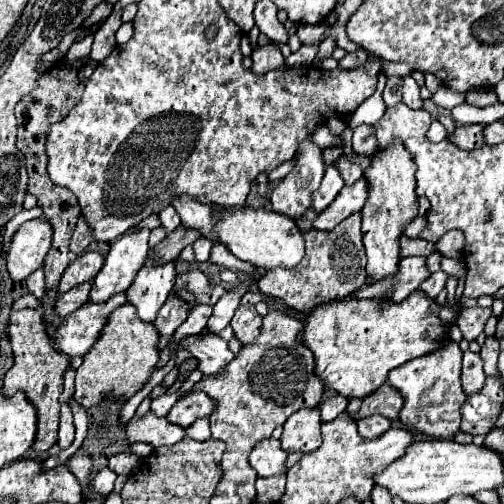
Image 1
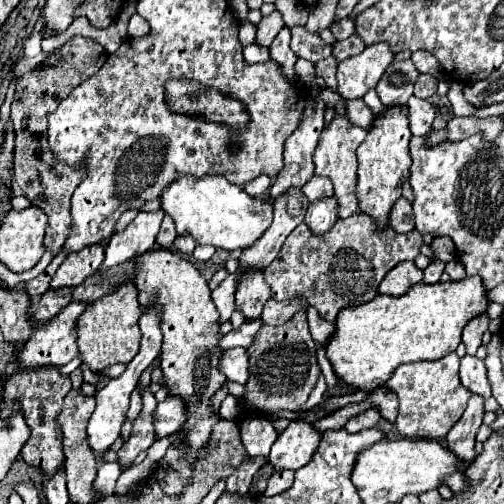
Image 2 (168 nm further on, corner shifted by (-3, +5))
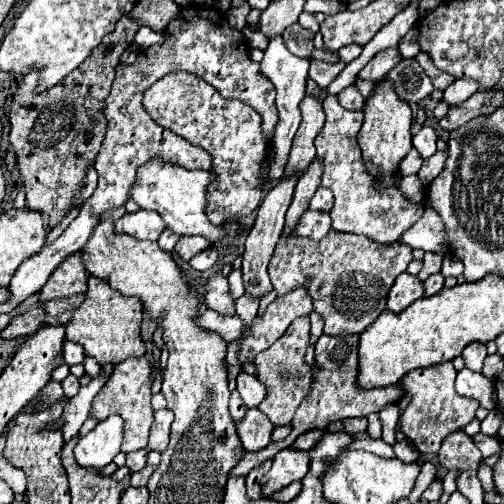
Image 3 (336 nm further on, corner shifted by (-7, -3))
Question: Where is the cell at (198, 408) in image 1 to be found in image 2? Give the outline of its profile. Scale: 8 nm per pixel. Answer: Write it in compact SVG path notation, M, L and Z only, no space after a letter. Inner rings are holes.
M169 396L157 404L157 408L155 408L155 436L157 436L157 440L179 432L179 426L183 426L183 422L187 420L187 414L183 410L185 410L183 400L173 398L173 396Z

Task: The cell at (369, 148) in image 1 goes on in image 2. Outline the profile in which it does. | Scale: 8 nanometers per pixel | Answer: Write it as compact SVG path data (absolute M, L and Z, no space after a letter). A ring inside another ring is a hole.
M359 98L359 100L345 100L345 108L347 108L347 116L353 124L369 130L371 122L373 122L373 112L371 108L367 108L367 104Z

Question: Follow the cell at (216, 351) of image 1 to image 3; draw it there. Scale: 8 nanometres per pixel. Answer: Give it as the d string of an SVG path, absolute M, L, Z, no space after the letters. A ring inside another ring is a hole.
M241 370L237 376L237 392L241 394L247 408L257 408L265 398L263 384L257 380L257 376L247 374L245 370Z

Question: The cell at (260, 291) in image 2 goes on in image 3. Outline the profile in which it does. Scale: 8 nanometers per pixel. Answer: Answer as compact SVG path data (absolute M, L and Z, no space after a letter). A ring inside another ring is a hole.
M279 180L277 186L273 186L261 208L259 208L259 214L257 214L257 220L245 240L245 252L243 252L243 266L241 266L241 272L243 272L243 282L245 282L245 294L247 296L253 296L253 298L263 298L267 296L271 290L273 290L273 284L269 280L269 274L267 274L267 266L271 262L271 256L273 256L273 250L275 250L275 244L281 236L281 230L283 230L283 220L285 220L285 212L291 204L291 196L293 196L293 188L295 188L295 180Z

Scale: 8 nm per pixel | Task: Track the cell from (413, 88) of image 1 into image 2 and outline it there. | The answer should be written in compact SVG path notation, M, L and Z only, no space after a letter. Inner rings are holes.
M411 96L407 102L409 108L409 126L413 136L427 136L431 132L431 124L435 118L435 108L421 98Z

